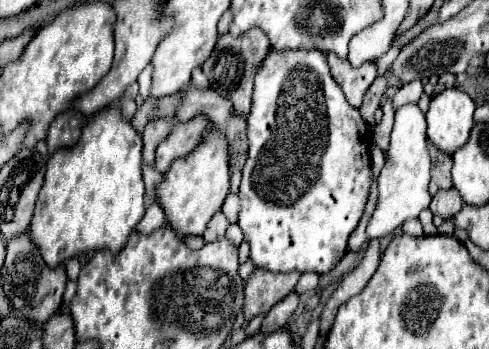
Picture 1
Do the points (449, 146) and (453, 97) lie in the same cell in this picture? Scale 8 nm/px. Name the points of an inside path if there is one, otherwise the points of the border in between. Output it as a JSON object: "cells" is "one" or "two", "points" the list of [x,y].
{"cells":"one","points":[[443,127]]}

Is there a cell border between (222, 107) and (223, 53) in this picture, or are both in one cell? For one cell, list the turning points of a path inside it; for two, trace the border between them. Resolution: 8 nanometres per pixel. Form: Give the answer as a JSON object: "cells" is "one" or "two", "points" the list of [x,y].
{"cells":"two","points":[[209,87],[212,88],[212,90],[215,90],[217,93],[223,95],[223,97],[230,99],[230,102],[232,102],[233,104],[234,114]]}

